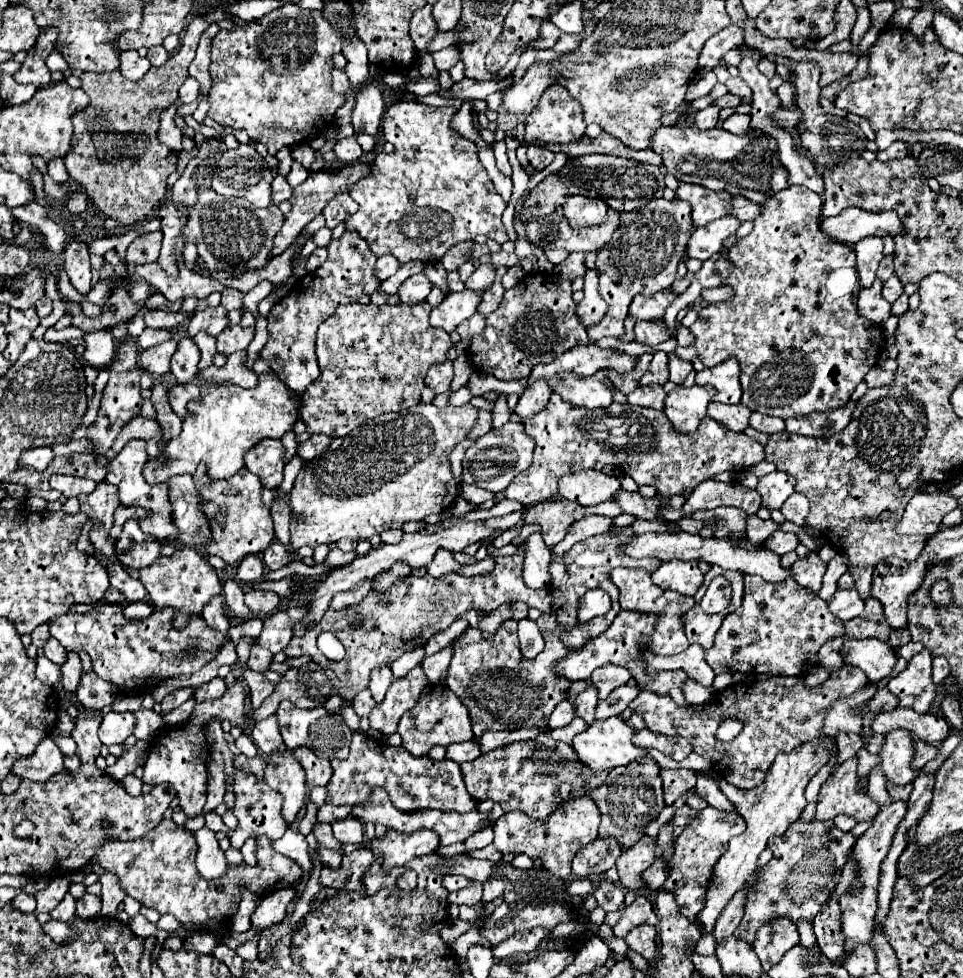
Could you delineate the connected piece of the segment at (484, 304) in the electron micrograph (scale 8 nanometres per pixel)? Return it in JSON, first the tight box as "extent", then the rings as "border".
{"extent":[477,267,507,316],"border":[[[499,267],[497,269],[497,278],[495,278],[493,286],[491,286],[487,292],[483,292],[483,300],[481,300],[479,308],[477,308],[477,312],[479,312],[481,316],[487,316],[487,314],[491,314],[493,310],[497,310],[497,306],[499,306],[499,302],[501,302],[501,298],[503,298],[503,292],[505,292],[501,280],[506,270],[507,267]]]}

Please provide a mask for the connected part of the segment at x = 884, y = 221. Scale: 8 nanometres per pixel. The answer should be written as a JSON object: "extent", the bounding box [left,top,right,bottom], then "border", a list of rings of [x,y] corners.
{"extent":[819,206,903,244],"border":[[[855,206],[837,216],[821,218],[819,226],[823,234],[845,244],[855,244],[865,236],[885,236],[885,234],[895,236],[903,232],[901,220],[893,210],[869,212]]]}

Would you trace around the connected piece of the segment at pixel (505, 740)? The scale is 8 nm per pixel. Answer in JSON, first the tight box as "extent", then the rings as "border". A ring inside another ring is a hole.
{"extent":[473,728,543,752],"border":[[[525,728],[513,730],[513,732],[485,732],[481,738],[473,738],[473,740],[481,746],[481,752],[489,752],[489,750],[495,750],[499,746],[507,746],[519,740],[533,740],[541,732],[543,730],[525,730]]]}

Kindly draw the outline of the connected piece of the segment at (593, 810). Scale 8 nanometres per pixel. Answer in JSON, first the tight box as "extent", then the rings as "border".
{"extent":[493,796,601,880],"border":[[[581,796],[575,798],[567,804],[563,804],[561,808],[557,808],[547,820],[533,820],[529,818],[523,824],[523,812],[507,812],[503,814],[495,824],[493,824],[493,832],[495,832],[495,840],[493,846],[501,852],[501,854],[509,854],[509,852],[523,852],[529,858],[539,858],[543,862],[543,868],[553,874],[555,878],[567,880],[571,876],[571,860],[575,858],[575,854],[587,846],[591,840],[597,838],[597,830],[601,824],[601,814],[595,806],[595,802],[591,800],[591,796]]]}

